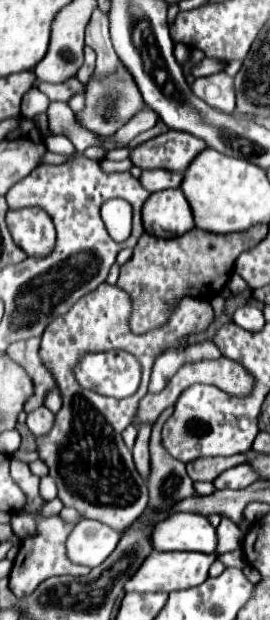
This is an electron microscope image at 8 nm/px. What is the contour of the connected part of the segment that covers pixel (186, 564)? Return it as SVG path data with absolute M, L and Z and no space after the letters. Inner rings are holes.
M178 551L178 553L158 553L150 555L150 559L144 559L144 565L138 569L128 579L128 591L138 591L138 593L148 593L148 591L178 591L178 589L190 589L206 581L208 577L208 567L216 555L206 555L206 553L190 553L190 551Z

